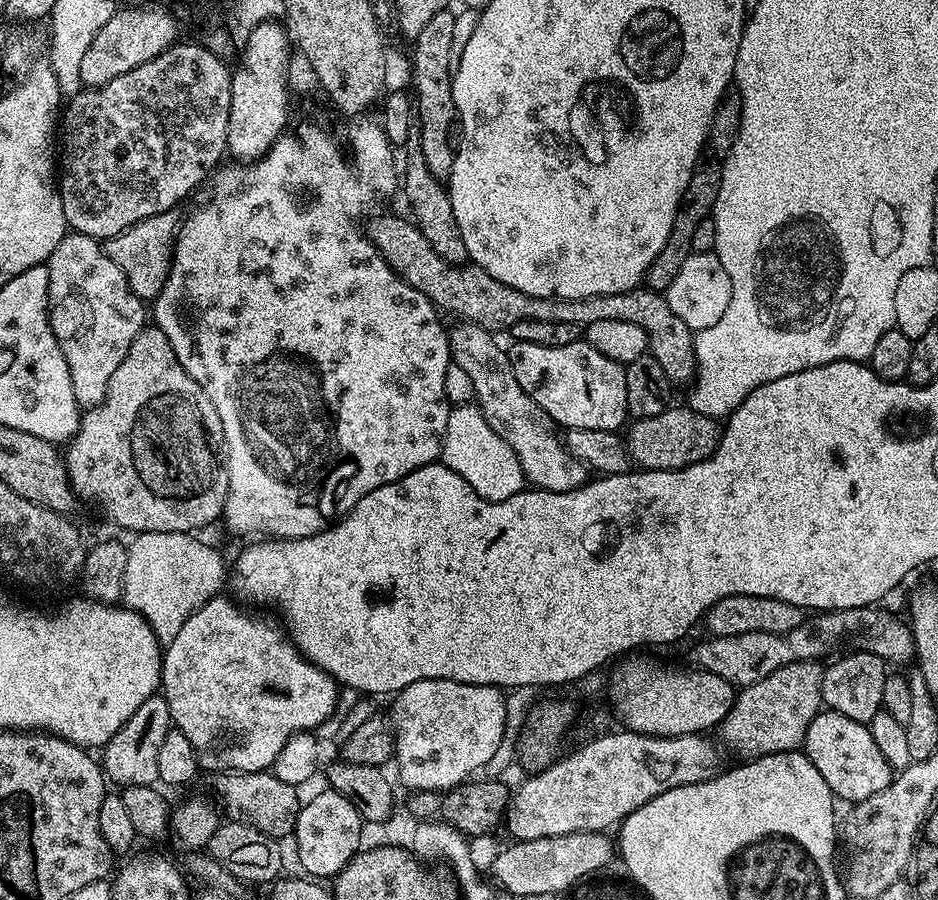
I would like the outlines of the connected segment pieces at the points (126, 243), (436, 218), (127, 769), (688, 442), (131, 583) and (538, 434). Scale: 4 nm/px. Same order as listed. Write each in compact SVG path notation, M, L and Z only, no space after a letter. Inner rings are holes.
M173 210L142 218L142 222L122 230L122 234L103 241L105 254L118 262L118 270L126 274L130 290L139 300L152 302L158 294L162 294L162 286L172 268L172 250L176 247L176 234L182 223L181 213L178 213L179 211Z
M414 126L408 135L406 145L408 161L402 164L402 192L404 188L404 200L408 203L411 219L416 229L424 235L426 242L448 264L469 263L466 242L462 242L462 230L458 230L458 222L454 218L454 206L448 197L448 189L445 183L434 174L430 174L430 168L422 158L420 149L420 129Z
M163 695L152 696L110 738L108 743L103 745L104 760L102 756L102 768L114 783L119 786L146 786L155 785L159 781L158 774L158 754L160 753L162 742L166 739L166 734L173 728L173 722L170 718L170 706L165 702Z
M673 406L660 416L642 418L633 425L626 432L631 463L650 472L678 470L710 458L722 435L722 424L717 417L698 414L687 406Z
M142 532L133 535L132 544L127 545L123 603L150 622L164 646L178 638L178 630L182 630L190 614L221 595L224 584L226 588L219 550L203 544L198 537L186 532Z
M460 322L457 325L456 329L454 327L451 329L448 337L448 345L452 347L451 359L462 370L466 370L473 382L474 400L480 413L486 418L486 422L492 427L494 434L501 436L512 447L522 466L527 483L546 492L569 492L582 487L589 479L590 469L578 458L574 458L574 454L570 454L570 450L564 445L563 439L558 435L557 429L553 427L548 417L545 416L544 411L534 403L530 394L526 394L526 390L522 390L522 386L518 386L518 378L514 378L514 370L508 361L507 351L503 347L500 349L500 344L496 341L499 339L493 333L487 332L486 329L480 328L476 324Z

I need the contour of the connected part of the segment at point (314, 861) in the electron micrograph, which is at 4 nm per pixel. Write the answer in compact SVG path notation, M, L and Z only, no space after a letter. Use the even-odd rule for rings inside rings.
M323 790L313 800L303 801L294 841L296 840L296 856L312 878L335 878L337 874L352 861L361 851L360 839L364 836L365 821L360 819L358 810L350 798L342 798L342 794L331 790Z

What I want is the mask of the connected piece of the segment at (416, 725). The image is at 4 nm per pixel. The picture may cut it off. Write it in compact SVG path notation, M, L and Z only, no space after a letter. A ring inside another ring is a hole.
M423 680L422 682L414 682L410 686L406 686L400 692L395 693L392 704L392 712L390 711L390 719L393 729L396 733L396 751L394 753L394 765L400 771L400 780L406 787L412 788L413 793L418 792L438 792L445 793L450 788L458 788L469 778L475 777L479 768L484 768L496 756L496 751L500 748L504 736L508 732L508 710L507 699L505 693L498 688L491 688L485 684L463 684L462 682L454 682L453 680Z

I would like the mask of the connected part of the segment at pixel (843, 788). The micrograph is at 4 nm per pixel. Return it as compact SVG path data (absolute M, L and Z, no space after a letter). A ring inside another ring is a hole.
M831 710L820 711L814 722L810 722L802 751L814 762L814 770L826 778L833 797L840 799L841 796L847 802L865 800L870 794L878 794L878 790L886 790L894 775L894 769L882 758L882 750L878 750L878 742L874 742L868 725Z

